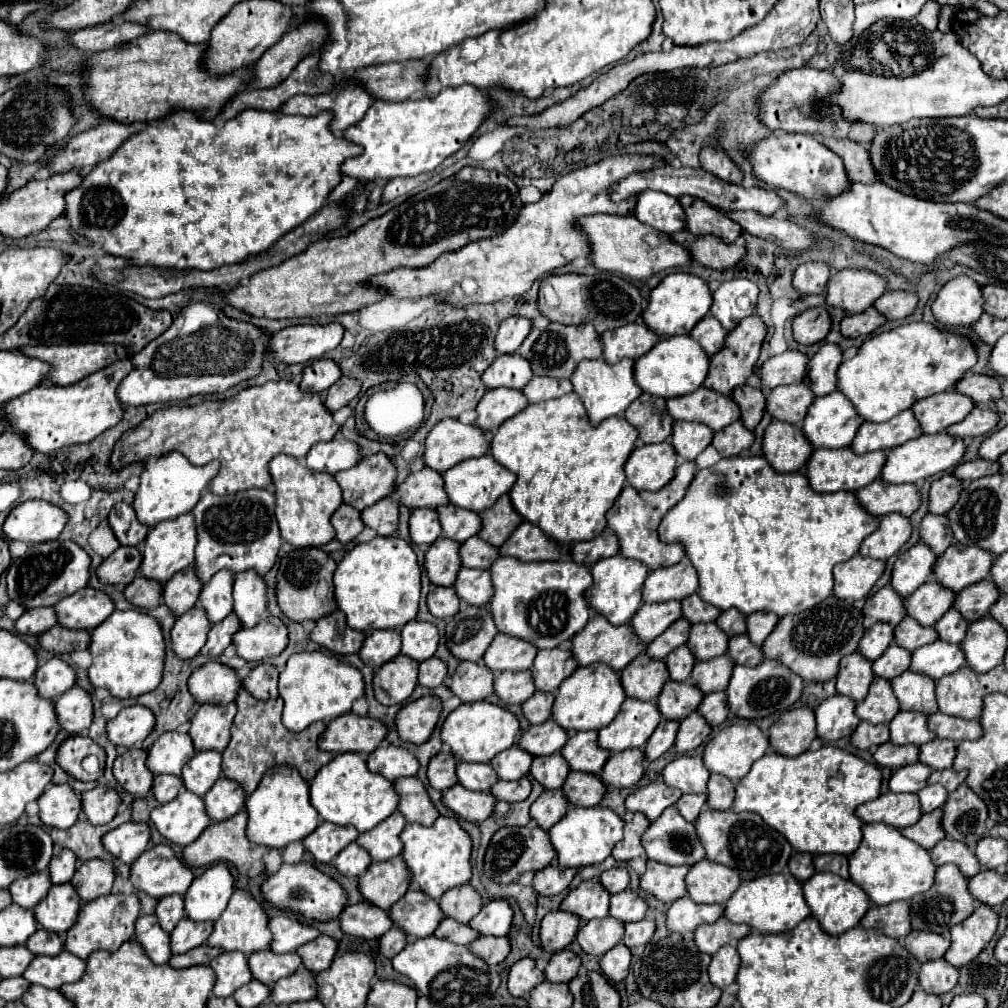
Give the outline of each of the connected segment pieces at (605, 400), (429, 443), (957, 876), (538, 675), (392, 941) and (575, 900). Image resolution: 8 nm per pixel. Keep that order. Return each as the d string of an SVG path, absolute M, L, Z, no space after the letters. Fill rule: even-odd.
M602 359L582 361L576 367L570 381L574 385L574 391L582 397L588 417L594 425L598 425L600 421L608 419L608 417L622 415L628 409L628 405L642 395L642 389L638 389L638 383L634 381L634 359L622 359L614 365L610 365Z
M458 419L440 421L426 437L426 465L444 473L456 463L488 453L486 431L478 425L466 425Z
M942 865L936 871L936 879L930 891L916 895L910 901L912 907L912 929L920 931L934 931L940 935L948 935L948 929L956 923L962 923L970 913L976 909L976 899L968 893L968 877L956 869L956 865ZM934 895L934 897L932 897Z
M546 649L540 651L534 659L532 673L534 673L534 683L540 691L556 691L560 683L570 677L578 669L578 663L574 661L570 649Z
M390 929L382 939L380 939L380 951L382 955L386 955L388 959L396 957L404 947L406 947L408 939L406 939L406 933L402 933L402 929Z
M596 877L582 881L576 889L568 893L568 897L560 905L562 911L576 913L582 921L606 917L608 907L610 907L610 893Z

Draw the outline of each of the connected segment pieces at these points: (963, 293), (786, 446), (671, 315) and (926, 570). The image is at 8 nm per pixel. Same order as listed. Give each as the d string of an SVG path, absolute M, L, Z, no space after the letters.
M972 277L950 279L932 303L934 317L944 325L972 325L984 313L982 285Z
M772 421L768 425L762 449L770 465L782 473L800 471L806 465L806 457L814 451L810 441L802 437L802 427L786 425L784 421Z
M670 273L652 289L648 307L642 313L644 323L658 335L686 335L710 311L712 291L708 283L694 273Z
M916 543L906 553L902 553L892 571L892 587L902 595L908 597L914 593L922 583L926 583L932 575L936 553L930 551L926 543Z

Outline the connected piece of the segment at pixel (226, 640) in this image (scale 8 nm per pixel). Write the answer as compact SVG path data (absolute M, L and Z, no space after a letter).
M230 613L228 617L224 617L218 625L212 625L210 633L208 633L208 641L206 645L202 647L200 655L204 657L218 657L230 643L232 643L232 635L240 629L240 621L238 621L238 615L236 613Z

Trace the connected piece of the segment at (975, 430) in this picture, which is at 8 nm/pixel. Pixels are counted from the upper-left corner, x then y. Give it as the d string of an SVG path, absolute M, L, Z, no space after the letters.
M978 405L978 407L972 409L972 413L964 421L960 421L958 425L952 425L946 431L950 435L954 435L954 437L968 439L968 437L986 435L988 431L992 431L998 425L998 421L1000 421L1000 417L994 411L994 407L990 407L990 405Z

